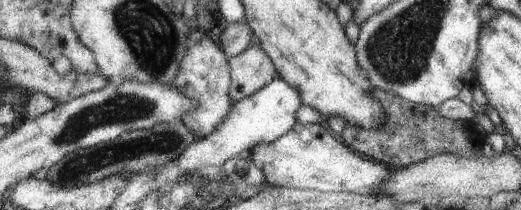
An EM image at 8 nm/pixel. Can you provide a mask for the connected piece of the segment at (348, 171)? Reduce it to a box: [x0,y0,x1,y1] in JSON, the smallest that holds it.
[243,122,387,193]

